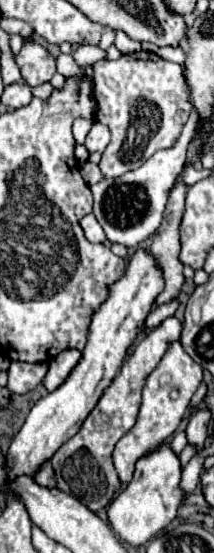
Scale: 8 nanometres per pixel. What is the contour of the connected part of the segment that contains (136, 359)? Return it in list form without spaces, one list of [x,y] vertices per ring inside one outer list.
[[[168,317],[156,329],[152,329],[136,345],[134,353],[122,365],[114,383],[104,391],[94,411],[82,423],[80,431],[70,441],[66,441],[52,457],[52,467],[58,481],[56,487],[84,503],[94,513],[104,509],[114,499],[114,493],[122,485],[112,461],[114,445],[118,443],[118,439],[122,439],[122,435],[126,435],[126,431],[130,431],[130,427],[134,427],[140,411],[140,393],[146,383],[146,377],[156,369],[162,355],[170,349],[170,343],[180,341],[180,331],[182,323],[176,317]]]

